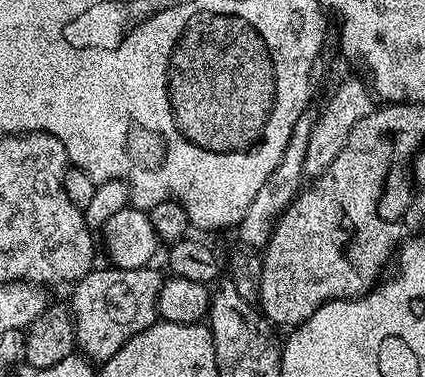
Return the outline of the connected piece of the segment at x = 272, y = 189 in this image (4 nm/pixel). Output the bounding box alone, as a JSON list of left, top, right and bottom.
[237,113,316,249]

